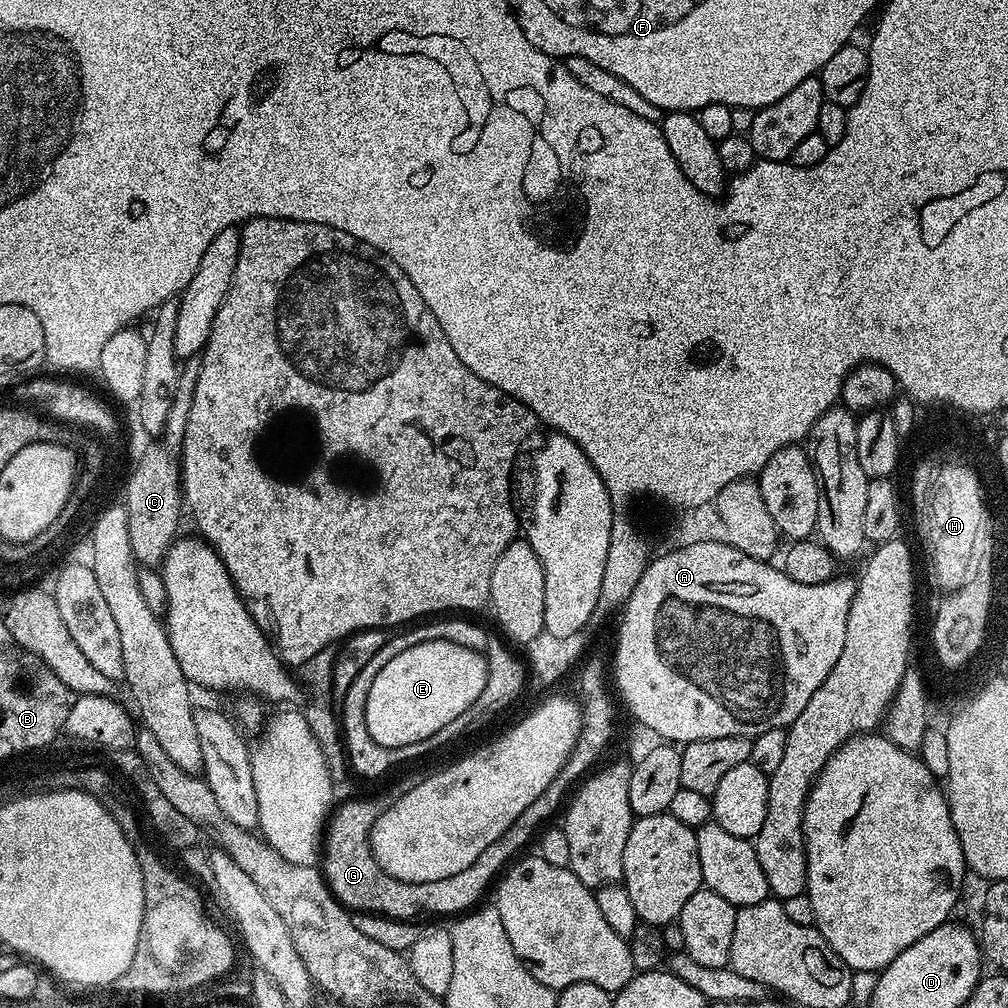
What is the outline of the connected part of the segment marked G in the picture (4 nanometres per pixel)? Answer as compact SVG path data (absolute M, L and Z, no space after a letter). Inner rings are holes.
M556 784L556 792L552 792L548 800L538 797L508 828L508 840L504 840L504 844L496 844L496 848L492 848L492 852L488 852L488 856L484 856L484 860L480 860L480 864L476 864L472 872L464 872L464 876L456 876L456 880L444 877L440 878L440 884L420 884L420 888L408 888L408 884L392 884L388 876L380 876L380 872L376 872L376 864L372 864L372 856L368 856L368 848L364 848L364 844L352 844L352 816L364 816L364 798L354 798L346 801L340 809L337 807L327 821L326 835L322 840L322 875L327 880L332 895L345 908L357 913L374 912L377 916L395 916L397 920L420 918L416 916L423 912L464 914L477 903L475 900L487 890L488 883L490 888L493 881L501 875L505 865L517 855L515 852L532 835L532 839L537 835L538 829L545 823L543 820L563 800L560 784Z

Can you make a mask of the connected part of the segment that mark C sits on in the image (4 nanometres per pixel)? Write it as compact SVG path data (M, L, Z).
M199 359L183 361L178 390L174 394L174 406L170 406L170 414L162 433L164 444L157 443L150 450L150 454L143 457L142 462L131 465L132 473L124 484L122 503L128 515L130 550L136 564L145 569L155 569L163 565L164 556L179 533L176 531L180 528L180 508L182 512L182 481L178 453L184 442L186 418L190 418L190 402L194 386L198 382L199 369Z

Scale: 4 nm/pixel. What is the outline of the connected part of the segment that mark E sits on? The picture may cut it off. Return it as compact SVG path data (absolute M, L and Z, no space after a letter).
M444 640L422 641L420 645L411 646L402 654L397 654L379 671L370 690L364 695L364 728L370 730L370 738L378 746L387 748L408 748L414 742L430 738L442 726L454 722L482 694L488 684L488 661L481 653L472 648L460 646Z

